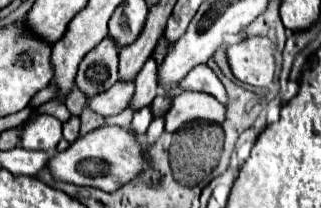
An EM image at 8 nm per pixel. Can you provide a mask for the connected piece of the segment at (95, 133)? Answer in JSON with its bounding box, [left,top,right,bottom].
[47,126,147,192]

